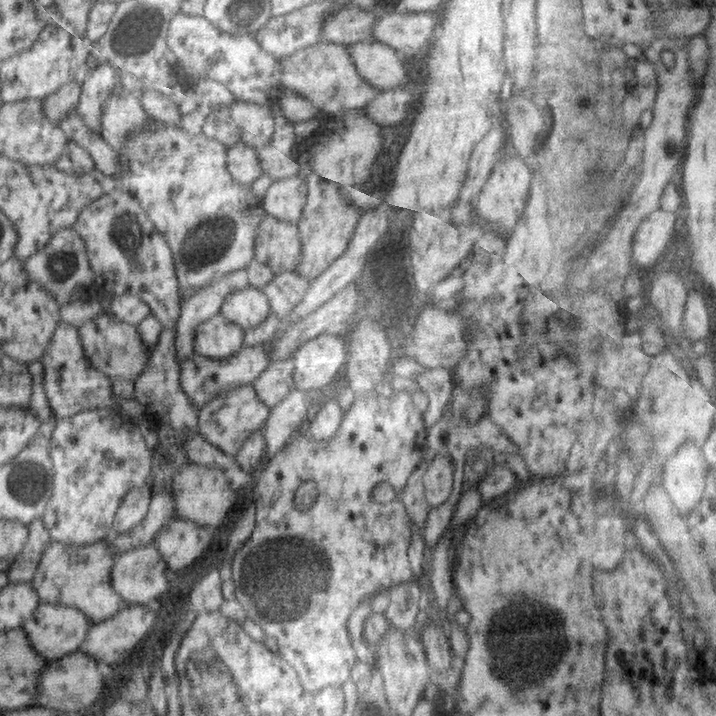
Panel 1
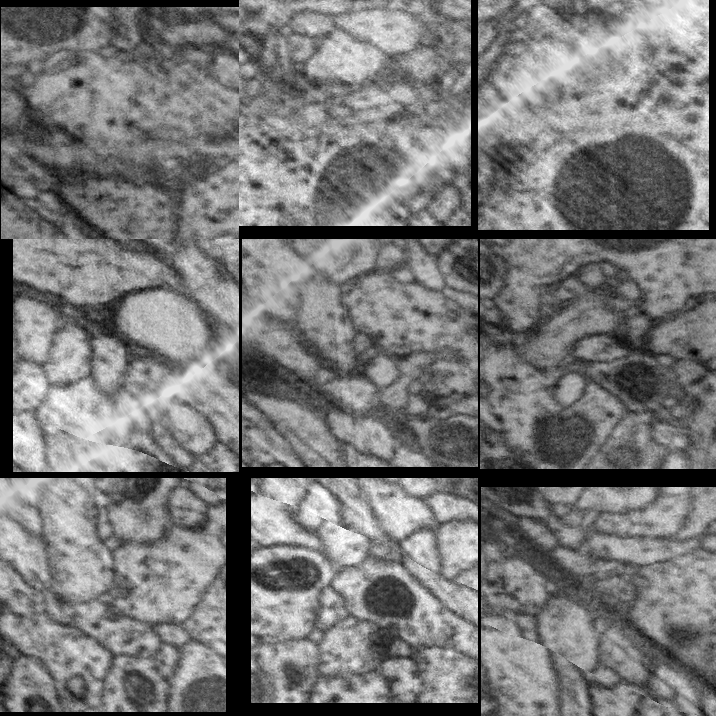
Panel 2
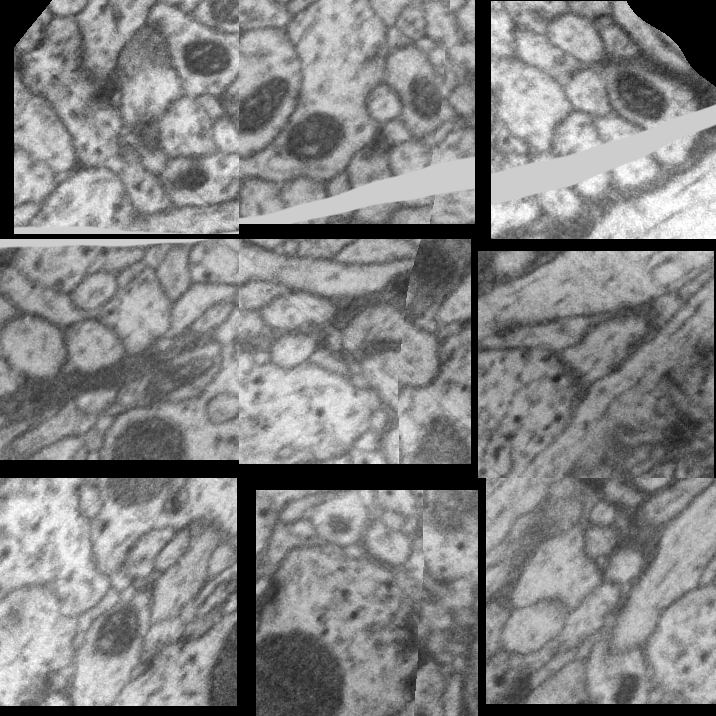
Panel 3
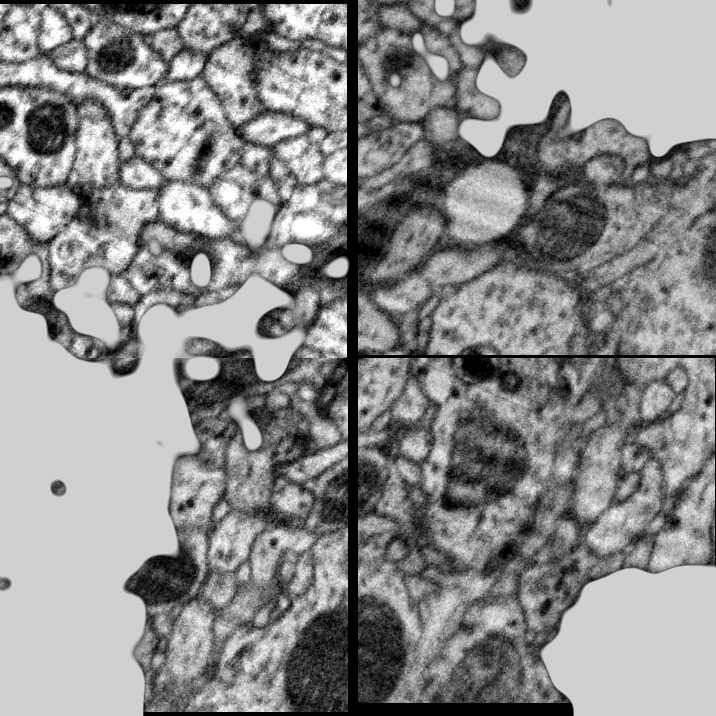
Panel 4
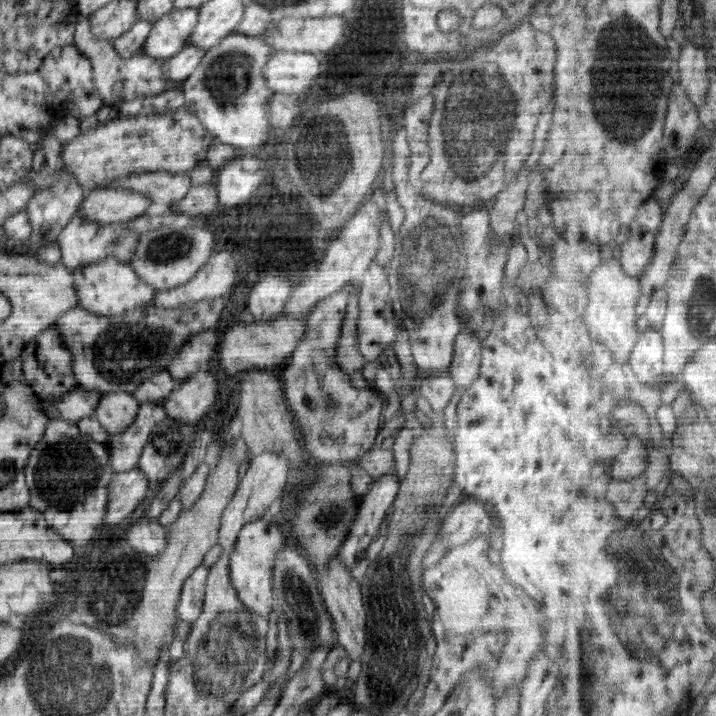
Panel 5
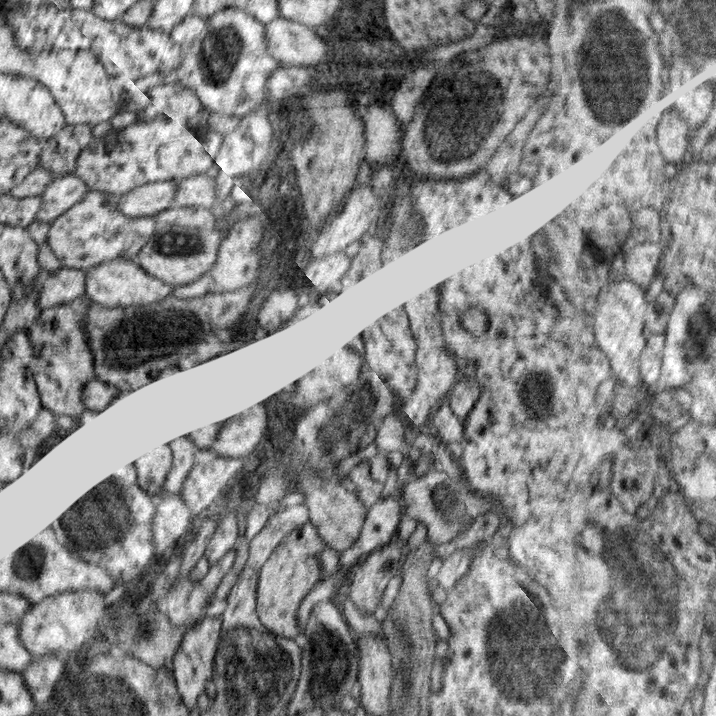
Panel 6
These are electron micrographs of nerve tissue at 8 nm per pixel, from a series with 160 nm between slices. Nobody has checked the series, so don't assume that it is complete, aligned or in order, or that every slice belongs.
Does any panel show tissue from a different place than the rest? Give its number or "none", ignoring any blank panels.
none

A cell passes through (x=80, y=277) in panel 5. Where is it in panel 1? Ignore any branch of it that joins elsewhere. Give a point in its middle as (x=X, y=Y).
(x=218, y=337)

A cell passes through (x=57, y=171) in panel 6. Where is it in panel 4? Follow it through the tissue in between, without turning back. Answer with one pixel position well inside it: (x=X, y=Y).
(x=204, y=27)

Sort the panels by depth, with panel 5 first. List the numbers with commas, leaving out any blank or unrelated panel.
5, 6, 4, 2, 3, 1

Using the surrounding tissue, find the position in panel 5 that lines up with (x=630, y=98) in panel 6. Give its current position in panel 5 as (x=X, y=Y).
(x=642, y=113)

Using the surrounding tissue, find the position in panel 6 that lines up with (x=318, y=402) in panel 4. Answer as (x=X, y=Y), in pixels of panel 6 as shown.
(x=382, y=451)

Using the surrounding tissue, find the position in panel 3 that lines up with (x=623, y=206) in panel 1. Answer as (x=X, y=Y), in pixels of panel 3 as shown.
(x=657, y=459)

